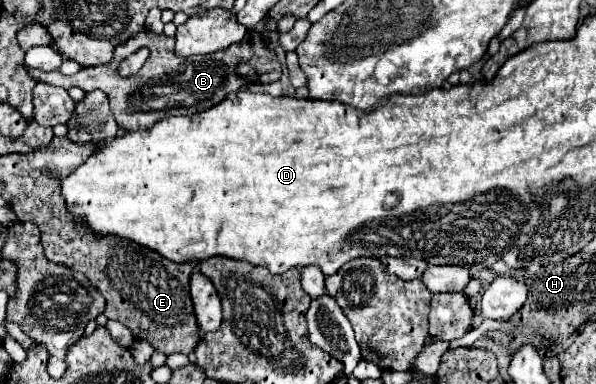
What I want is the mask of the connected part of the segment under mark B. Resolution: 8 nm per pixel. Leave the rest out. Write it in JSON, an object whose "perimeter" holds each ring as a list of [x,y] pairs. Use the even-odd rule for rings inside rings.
{"perimeter":[[[142,29],[138,35],[134,35],[134,39],[126,41],[126,45],[140,45],[140,47],[144,45],[150,49],[150,57],[144,63],[142,71],[138,75],[132,75],[126,79],[122,79],[116,73],[116,67],[122,61],[122,45],[118,45],[114,49],[114,59],[110,63],[98,65],[98,67],[84,67],[72,77],[64,77],[64,75],[60,75],[60,71],[50,71],[50,73],[36,71],[36,69],[28,69],[28,71],[34,79],[58,85],[62,89],[70,89],[72,85],[76,85],[76,87],[84,89],[86,93],[96,91],[96,89],[104,91],[110,99],[110,111],[112,111],[118,127],[122,127],[126,131],[148,129],[156,121],[160,121],[162,117],[194,115],[194,113],[214,107],[216,103],[226,99],[230,93],[236,93],[242,87],[248,87],[248,79],[240,77],[236,73],[238,65],[242,65],[242,63],[248,63],[250,67],[256,69],[256,83],[260,83],[260,85],[274,83],[282,77],[282,65],[280,65],[276,53],[266,47],[264,35],[258,31],[248,31],[240,43],[236,43],[228,49],[222,49],[214,55],[198,55],[198,57],[188,57],[188,59],[174,55],[174,45],[172,45],[170,37],[166,37],[164,33],[156,35],[150,29]]]}

